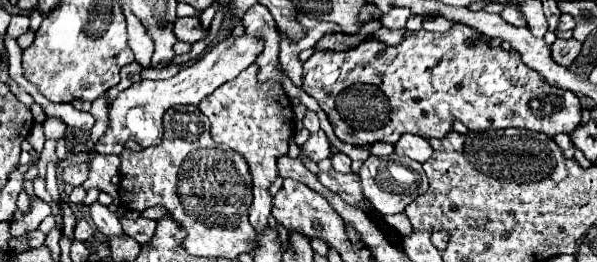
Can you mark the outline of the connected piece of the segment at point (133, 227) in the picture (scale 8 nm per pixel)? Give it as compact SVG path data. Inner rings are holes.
M143 216L133 218L133 220L123 218L121 224L123 224L125 234L131 236L131 238L135 238L141 246L151 242L151 238L155 234L155 228L157 228L157 220L149 220L149 218L143 218Z

